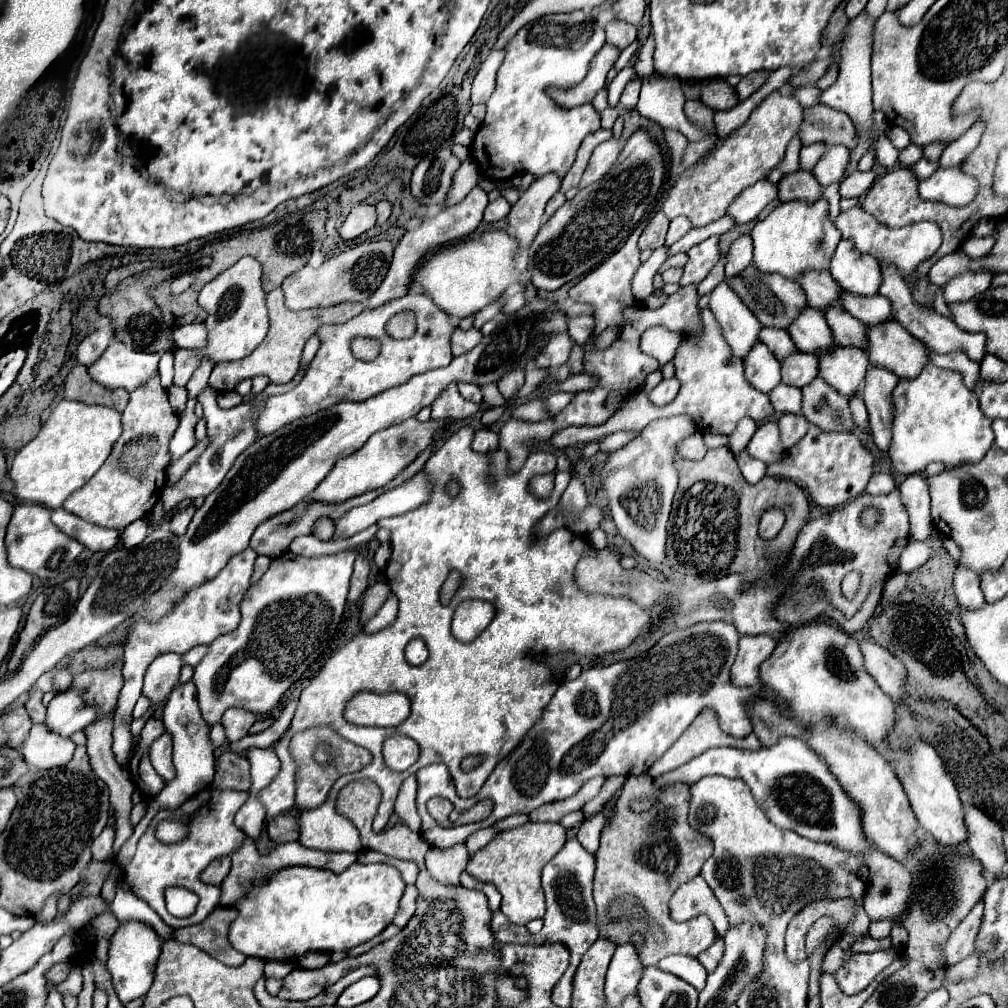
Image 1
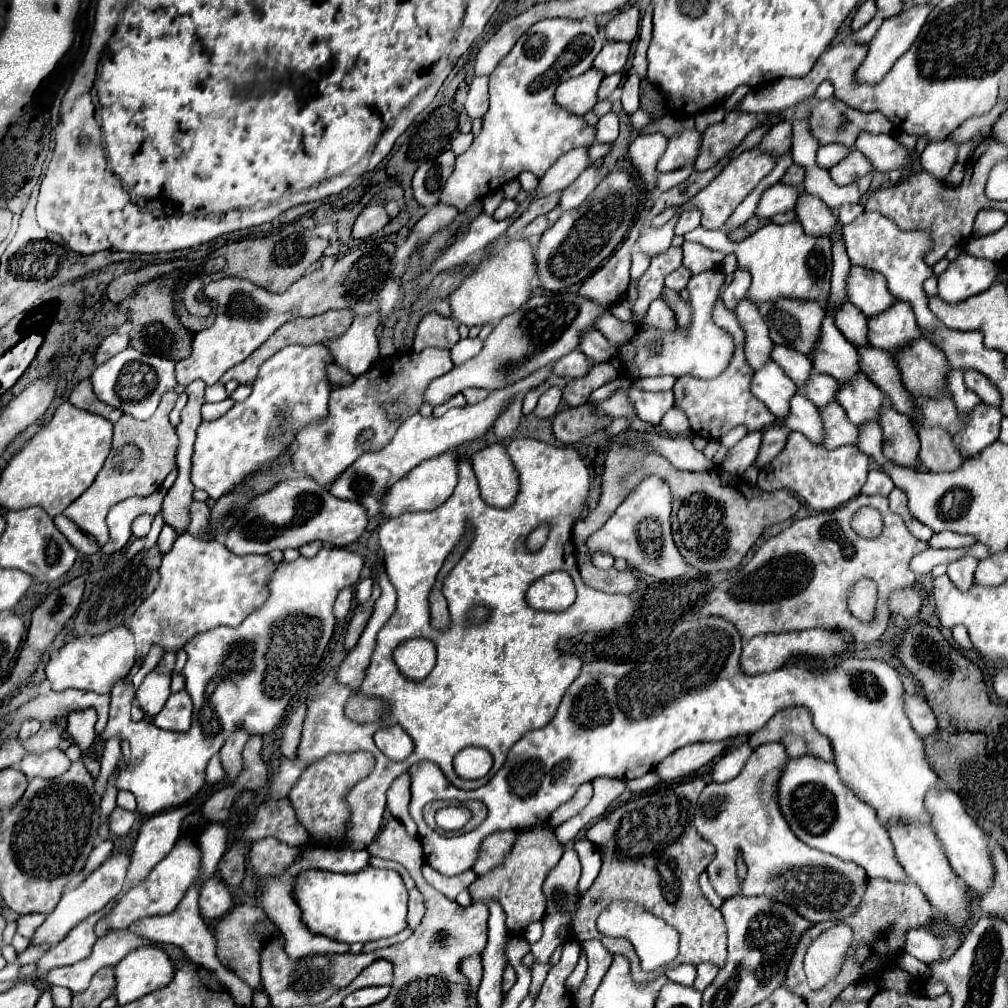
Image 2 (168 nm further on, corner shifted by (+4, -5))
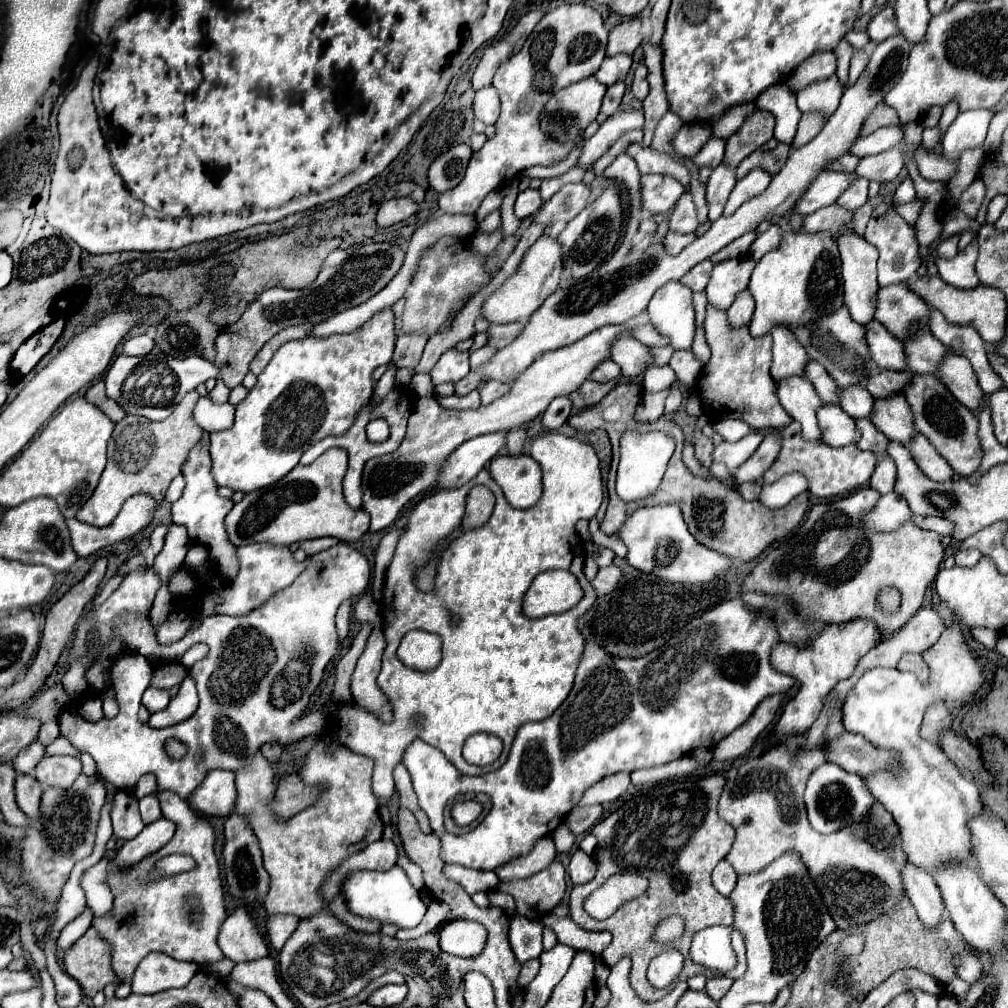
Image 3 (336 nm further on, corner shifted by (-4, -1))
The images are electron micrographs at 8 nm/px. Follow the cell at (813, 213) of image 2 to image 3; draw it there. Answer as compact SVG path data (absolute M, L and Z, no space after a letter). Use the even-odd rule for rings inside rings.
M844 231L838 237L840 257L842 257L842 277L844 277L844 305L848 307L854 321L860 325L866 325L866 321L874 319L876 309L876 293L878 293L878 281L876 281L876 259L878 249L858 237L854 231Z

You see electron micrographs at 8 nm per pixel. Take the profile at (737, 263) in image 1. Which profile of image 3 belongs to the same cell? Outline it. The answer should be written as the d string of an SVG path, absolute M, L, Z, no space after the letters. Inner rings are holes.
M742 291L734 305L726 311L728 313L728 323L732 329L740 329L740 327L746 327L750 325L752 321L752 313L754 313L754 299L748 291Z

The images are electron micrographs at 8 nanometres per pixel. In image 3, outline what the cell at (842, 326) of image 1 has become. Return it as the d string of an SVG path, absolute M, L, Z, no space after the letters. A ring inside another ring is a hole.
M914 375L912 383L904 391L912 411L914 411L914 425L916 429L930 439L936 451L950 463L950 467L960 475L972 475L982 461L980 437L978 437L978 419L976 415L966 409L956 397L932 375Z

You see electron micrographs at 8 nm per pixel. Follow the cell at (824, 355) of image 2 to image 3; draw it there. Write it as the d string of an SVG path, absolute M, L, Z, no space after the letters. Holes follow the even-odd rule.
M880 371L868 377L868 391L876 399L888 399L892 395L902 395L902 385L910 381L910 371Z

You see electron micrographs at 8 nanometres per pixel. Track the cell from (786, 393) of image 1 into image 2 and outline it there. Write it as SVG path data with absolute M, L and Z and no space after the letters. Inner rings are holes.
M796 393L790 399L790 413L784 419L784 425L790 431L800 431L806 437L810 437L810 441L814 443L822 443L824 439L824 431L822 431L822 419L818 415L818 409L814 403L810 403L802 393Z

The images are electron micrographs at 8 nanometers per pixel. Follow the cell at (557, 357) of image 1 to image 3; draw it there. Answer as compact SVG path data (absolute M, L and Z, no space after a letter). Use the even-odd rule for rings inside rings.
M608 359L608 361L600 363L600 365L592 371L590 379L598 381L598 383L608 383L608 381L612 381L612 379L618 379L620 375L622 375L622 373L620 373L618 365L616 365L612 359Z

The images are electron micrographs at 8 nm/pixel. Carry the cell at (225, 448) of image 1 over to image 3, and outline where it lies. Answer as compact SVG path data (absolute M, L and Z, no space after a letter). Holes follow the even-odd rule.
M386 307L372 315L358 331L348 335L330 335L328 339L296 339L282 345L264 373L258 375L256 387L248 393L242 403L236 405L236 421L232 429L210 435L210 455L214 463L214 479L220 487L232 487L234 491L250 493L254 489L268 487L286 473L290 473L308 447L316 445L324 437L346 433L356 421L358 411L368 405L374 383L372 373L382 363L390 363L394 353L396 333L394 333L394 311Z

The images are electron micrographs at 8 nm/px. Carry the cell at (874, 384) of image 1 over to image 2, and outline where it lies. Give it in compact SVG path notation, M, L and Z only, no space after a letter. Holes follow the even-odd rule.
M884 401L878 423L884 435L882 439L884 457L896 465L904 465L904 467L916 465L920 441L914 429L910 429L912 427L910 419L906 415L896 413L896 409L888 401Z

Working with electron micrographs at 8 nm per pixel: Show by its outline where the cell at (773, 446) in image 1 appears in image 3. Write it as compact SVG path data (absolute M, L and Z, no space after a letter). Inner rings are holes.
M752 431L736 443L722 441L720 445L714 447L712 457L714 457L714 461L722 461L728 467L728 471L734 473L746 459L750 459L750 455L758 449L762 439L764 439L764 435L760 431Z

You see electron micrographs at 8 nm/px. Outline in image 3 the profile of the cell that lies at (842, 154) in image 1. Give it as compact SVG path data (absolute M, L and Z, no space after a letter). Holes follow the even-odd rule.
M894 147L872 157L864 157L856 173L868 181L882 183L882 181L896 179L902 169L904 169L904 157L902 153L898 153L898 147Z

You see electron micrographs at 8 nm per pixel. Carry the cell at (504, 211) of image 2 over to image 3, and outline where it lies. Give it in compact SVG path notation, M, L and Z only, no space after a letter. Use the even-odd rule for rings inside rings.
M526 189L526 191L522 191L522 193L518 195L514 211L516 211L516 217L524 219L524 217L534 215L540 207L542 207L540 191L536 191L536 189Z

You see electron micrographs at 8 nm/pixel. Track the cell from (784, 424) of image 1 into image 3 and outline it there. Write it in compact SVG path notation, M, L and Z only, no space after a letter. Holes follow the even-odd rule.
M766 435L764 441L762 441L762 445L756 449L756 453L742 467L736 469L734 477L738 479L738 483L762 479L764 471L778 457L778 449L780 449L780 437L778 435Z

